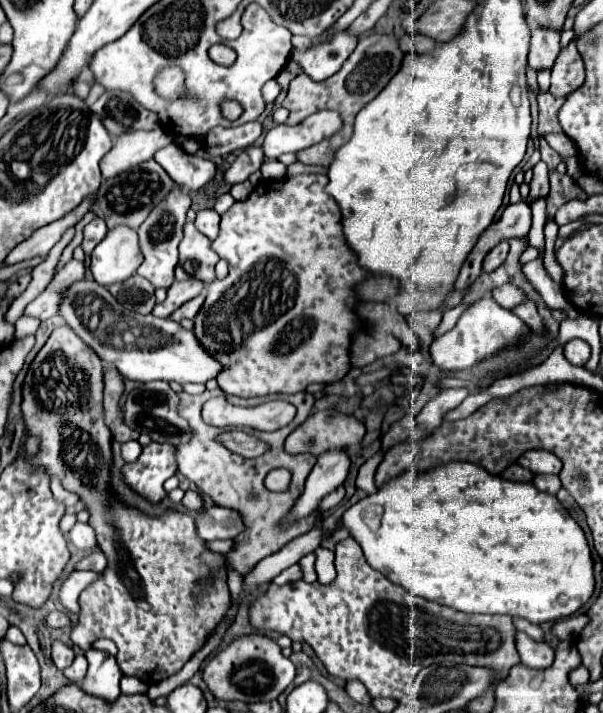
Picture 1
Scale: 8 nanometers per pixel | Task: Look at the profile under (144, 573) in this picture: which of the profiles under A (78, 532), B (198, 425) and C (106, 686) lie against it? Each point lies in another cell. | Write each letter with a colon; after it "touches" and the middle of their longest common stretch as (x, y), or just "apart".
A: touches (94, 532)
B: touches (224, 563)
C: touches (118, 666)

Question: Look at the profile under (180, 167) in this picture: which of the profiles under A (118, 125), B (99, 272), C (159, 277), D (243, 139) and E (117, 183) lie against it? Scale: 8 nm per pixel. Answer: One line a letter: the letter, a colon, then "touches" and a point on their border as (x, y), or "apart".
A: apart
B: apart
C: touches (181, 189)
D: touches (207, 154)
E: touches (165, 170)

